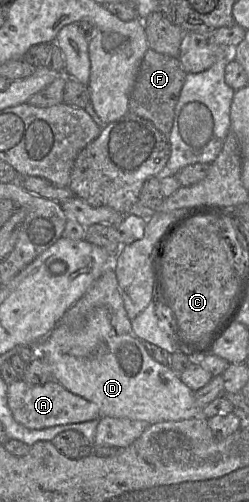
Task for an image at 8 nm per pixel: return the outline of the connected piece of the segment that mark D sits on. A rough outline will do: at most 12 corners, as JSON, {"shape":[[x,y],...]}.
{"shape":[[106,307],[31,346],[102,416],[199,417],[194,391]]}

